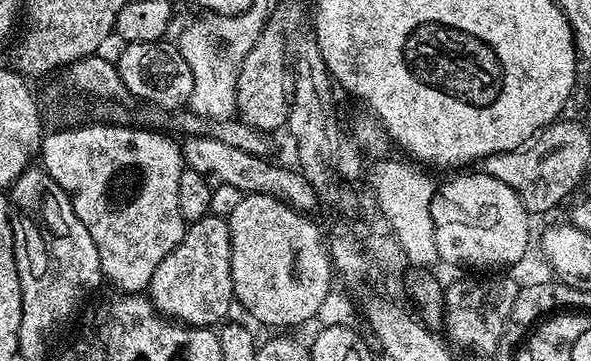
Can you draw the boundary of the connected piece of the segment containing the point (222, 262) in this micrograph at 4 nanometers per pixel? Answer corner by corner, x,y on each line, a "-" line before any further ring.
210,215
192,222
175,251
171,251
171,255
167,255
167,259
155,267
147,296
156,312
182,326
213,327
224,322
228,318
225,316
229,308
235,305
228,220

